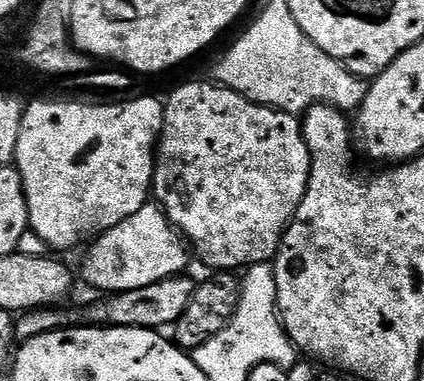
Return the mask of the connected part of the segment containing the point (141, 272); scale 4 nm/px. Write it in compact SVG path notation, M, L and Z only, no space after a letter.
M146 205L138 209L134 217L126 217L126 221L114 225L114 229L94 240L87 251L82 279L100 293L142 289L163 279L184 275L187 272L188 255L190 259L190 247L184 236L156 205Z

